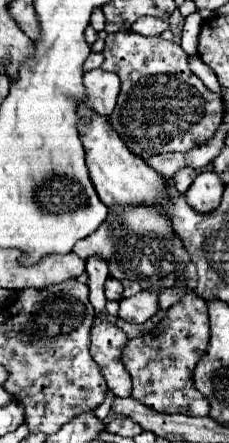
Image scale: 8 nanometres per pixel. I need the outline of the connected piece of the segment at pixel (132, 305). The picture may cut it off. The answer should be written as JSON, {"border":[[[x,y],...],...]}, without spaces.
{"border":[[[140,291],[130,299],[120,301],[118,317],[130,323],[144,323],[158,311],[158,295],[150,291]]]}

